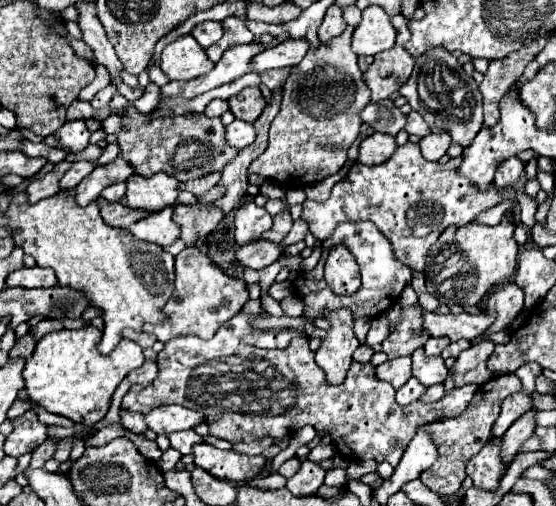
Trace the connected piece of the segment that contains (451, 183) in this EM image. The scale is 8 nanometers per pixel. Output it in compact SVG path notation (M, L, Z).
M406 142L394 156L380 166L354 164L344 180L340 180L326 202L306 200L302 204L302 220L308 222L310 232L318 240L328 240L336 226L342 222L370 220L392 242L396 258L408 264L412 270L422 272L426 256L432 244L448 226L466 226L476 214L496 206L498 192L490 186L490 192L474 192L462 176L458 176L458 164L462 158L450 162L428 162L420 154L420 146Z

